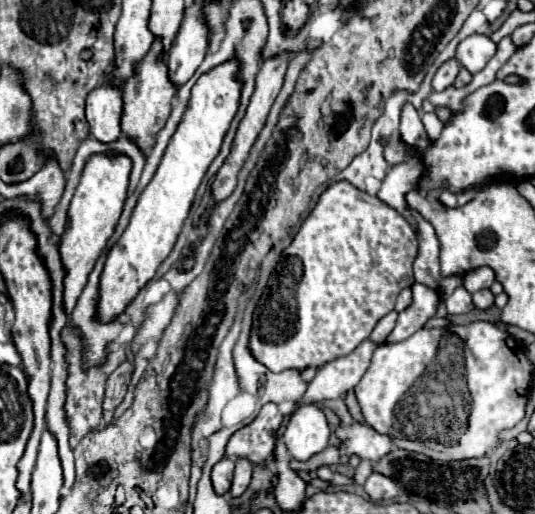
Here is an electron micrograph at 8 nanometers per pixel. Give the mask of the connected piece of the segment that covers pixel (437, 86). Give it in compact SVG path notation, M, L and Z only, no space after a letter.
M452 58L452 60L444 62L444 64L438 68L438 72L436 72L434 80L432 80L432 88L434 88L436 92L442 92L444 88L452 86L452 82L456 80L456 76L458 76L460 68L462 68L462 66L458 64L458 60L456 60L456 58Z

